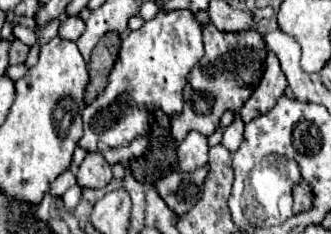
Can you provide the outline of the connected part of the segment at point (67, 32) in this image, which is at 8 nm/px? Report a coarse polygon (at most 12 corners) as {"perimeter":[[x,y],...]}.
{"perimeter":[[68,16],[58,36],[76,42],[86,30],[84,20]]}

